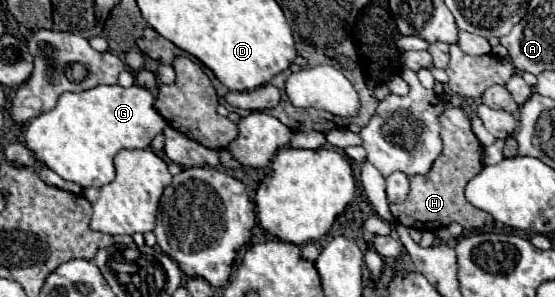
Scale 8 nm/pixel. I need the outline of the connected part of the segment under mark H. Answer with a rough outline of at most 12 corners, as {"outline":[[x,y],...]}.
{"outline":[[460,108],[438,118],[444,144],[428,174],[410,178],[400,224],[484,228],[464,196],[484,168],[482,144]]}

